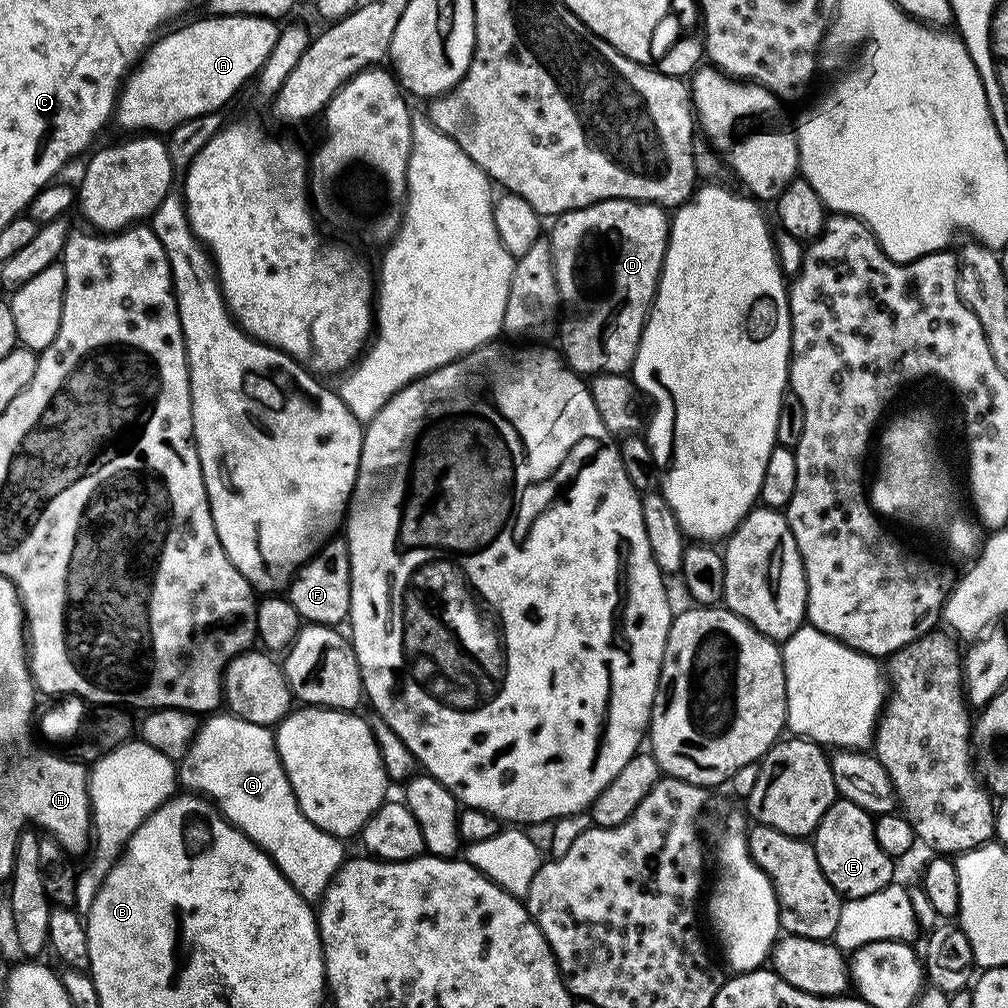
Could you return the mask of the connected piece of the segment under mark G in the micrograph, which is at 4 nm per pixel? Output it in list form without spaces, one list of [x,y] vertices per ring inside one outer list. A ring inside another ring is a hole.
[[[212,714],[199,725],[192,745],[178,768],[178,780],[189,793],[199,794],[213,801],[224,819],[246,834],[282,870],[282,874],[309,902],[319,901],[336,871],[346,859],[341,837],[331,836],[326,830],[314,826],[298,806],[298,798],[290,786],[290,778],[280,761],[276,749],[276,737],[271,727],[254,722],[246,722],[231,714]]]

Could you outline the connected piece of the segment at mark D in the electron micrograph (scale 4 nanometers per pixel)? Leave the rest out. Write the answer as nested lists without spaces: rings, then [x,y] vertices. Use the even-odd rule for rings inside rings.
[[[603,200],[597,204],[591,204],[585,208],[579,208],[573,212],[563,212],[561,216],[555,217],[550,235],[552,245],[552,265],[556,271],[556,285],[560,291],[560,303],[563,311],[568,311],[568,341],[565,342],[563,359],[573,372],[584,378],[591,378],[600,372],[623,372],[631,369],[636,351],[640,345],[640,335],[644,332],[644,324],[648,320],[648,310],[656,298],[656,287],[660,281],[660,271],[664,265],[664,255],[668,249],[668,229],[670,227],[670,216],[659,204],[646,204],[642,200]]]

